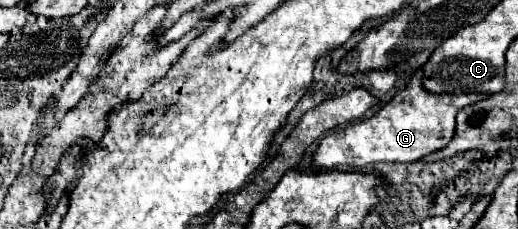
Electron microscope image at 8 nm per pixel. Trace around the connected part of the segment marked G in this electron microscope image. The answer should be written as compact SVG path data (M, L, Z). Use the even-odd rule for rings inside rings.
M417 69L407 87L373 117L349 125L345 131L323 139L323 143L313 153L313 165L321 169L335 169L339 165L365 167L375 163L411 163L447 145L455 133L457 111L475 103L479 95L427 95L427 91L423 91L421 77L423 71Z

